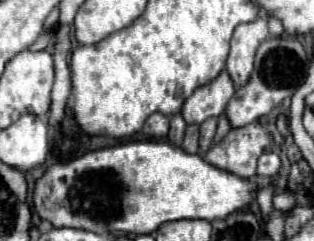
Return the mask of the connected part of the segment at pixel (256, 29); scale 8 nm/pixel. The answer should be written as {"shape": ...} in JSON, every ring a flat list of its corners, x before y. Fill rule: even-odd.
{"shape":[[258,18,250,24,240,24,232,34,232,48,226,60,226,72,232,76,236,88,242,88,254,68,254,56,262,40,268,36,268,22,266,18]]}

